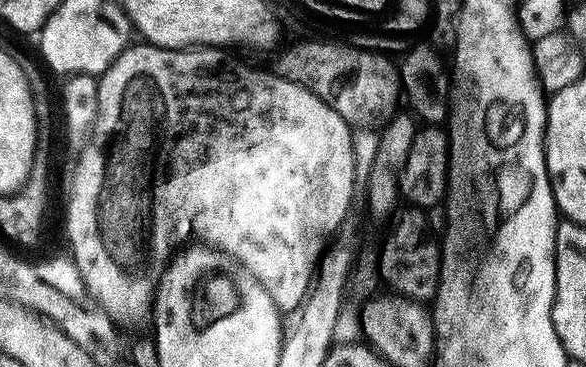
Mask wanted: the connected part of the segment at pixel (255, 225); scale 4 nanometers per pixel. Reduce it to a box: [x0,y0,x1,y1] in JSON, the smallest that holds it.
[67,43,355,321]

